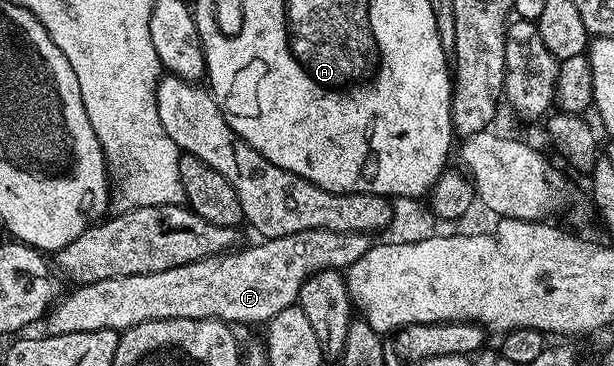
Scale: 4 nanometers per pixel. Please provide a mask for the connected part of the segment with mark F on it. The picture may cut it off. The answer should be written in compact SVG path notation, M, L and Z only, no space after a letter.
M305 229L301 233L255 242L259 243L244 251L211 255L161 273L109 277L105 281L76 286L71 289L75 291L68 290L47 312L46 334L89 333L97 329L122 333L133 325L158 319L219 319L228 325L266 325L281 309L296 306L301 285L305 285L310 275L352 267L373 245L371 235L329 229Z

